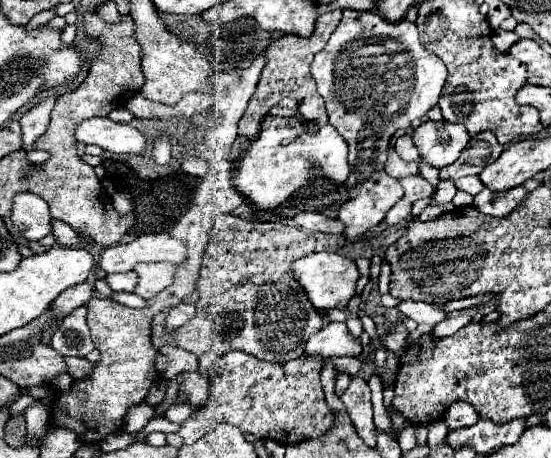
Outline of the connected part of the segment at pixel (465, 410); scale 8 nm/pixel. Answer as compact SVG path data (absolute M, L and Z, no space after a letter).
M455 402L455 404L447 410L447 414L445 414L445 418L443 418L443 422L445 422L445 426L447 426L449 430L463 428L463 426L471 426L471 424L475 424L477 420L479 420L479 414L475 414L473 406L469 406L467 402Z

